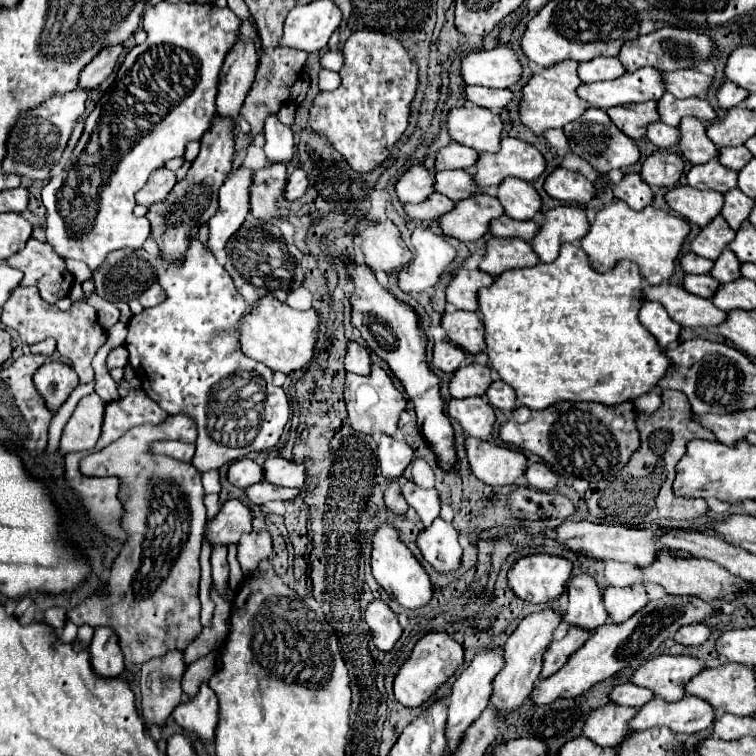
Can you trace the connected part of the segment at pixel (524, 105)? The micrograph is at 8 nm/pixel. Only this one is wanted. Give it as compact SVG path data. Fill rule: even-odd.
M575 60L559 62L535 74L529 80L529 84L523 88L523 100L521 100L519 114L521 114L523 124L529 126L535 134L543 134L545 130L551 130L551 128L563 128L567 122L573 122L589 108L589 104L577 96L577 88L583 84L577 74L577 68L579 68L579 62Z

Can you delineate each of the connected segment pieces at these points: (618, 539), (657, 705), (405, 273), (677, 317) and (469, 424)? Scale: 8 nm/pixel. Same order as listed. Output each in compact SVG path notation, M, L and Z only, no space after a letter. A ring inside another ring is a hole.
M563 522L557 528L557 536L555 542L577 552L579 548L589 550L595 558L599 560L615 560L615 562L631 562L637 566L649 566L657 560L657 554L661 550L665 550L665 546L661 546L657 542L657 538L665 536L669 532L669 528L655 528L655 530L637 530L637 528L625 528L625 526L607 526L607 524L593 524L593 522Z
M685 696L679 702L663 702L655 698L639 708L639 714L631 720L633 730L647 730L653 726L667 726L673 732L695 734L709 728L715 720L715 710L707 700Z
M417 228L413 232L415 256L407 268L399 270L399 288L403 292L433 292L447 266L457 258L457 250L439 234Z
M663 282L659 286L645 284L643 292L647 300L661 302L667 308L669 316L685 328L715 328L727 320L727 312L715 308L711 300L699 298L685 288L673 286L669 282Z
M479 396L451 400L449 402L449 416L459 420L459 424L463 426L467 436L487 440L493 432L493 424L495 424L493 408Z

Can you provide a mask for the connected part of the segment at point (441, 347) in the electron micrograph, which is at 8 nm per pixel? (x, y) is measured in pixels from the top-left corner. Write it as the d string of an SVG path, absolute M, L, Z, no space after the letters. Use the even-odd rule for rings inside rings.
M435 342L433 346L433 366L441 368L447 374L453 374L453 370L459 370L465 362L463 348L451 344L451 342Z

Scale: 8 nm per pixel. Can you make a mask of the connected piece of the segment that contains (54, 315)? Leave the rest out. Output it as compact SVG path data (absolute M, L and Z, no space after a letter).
M92 280L82 283L84 291L83 300L73 302L71 308L67 312L61 312L55 304L49 304L45 300L41 300L39 292L35 288L23 288L19 286L7 300L7 304L3 306L1 312L1 322L5 324L5 328L13 328L19 332L19 336L25 340L25 344L37 344L45 338L55 338L57 342L57 352L65 358L69 358L73 362L73 370L79 376L81 384L89 384L93 382L93 368L91 368L91 360L95 356L95 352L105 344L107 340L107 332L101 328L101 324L97 322L97 312L93 306L87 304L87 296L93 294L95 286Z

